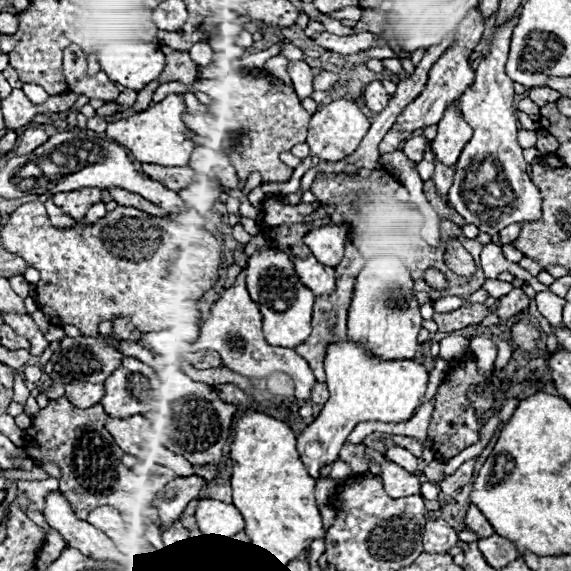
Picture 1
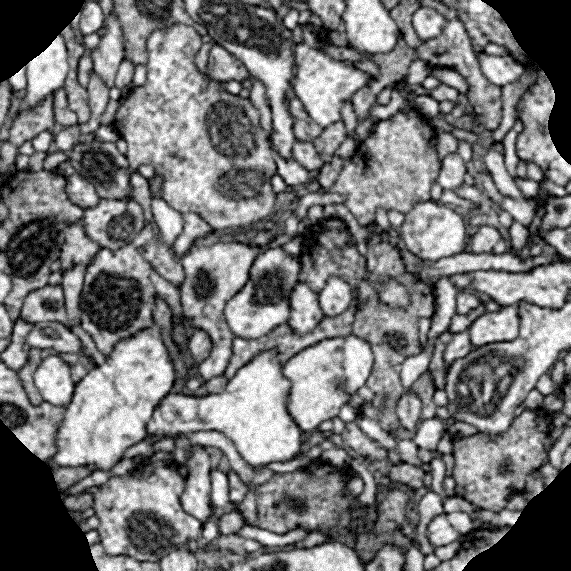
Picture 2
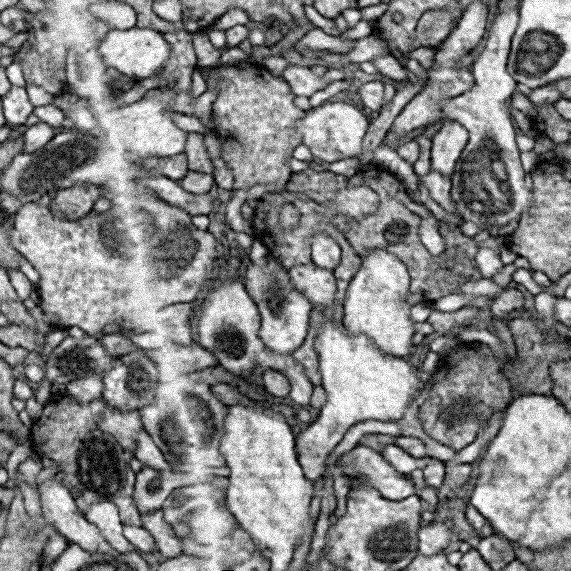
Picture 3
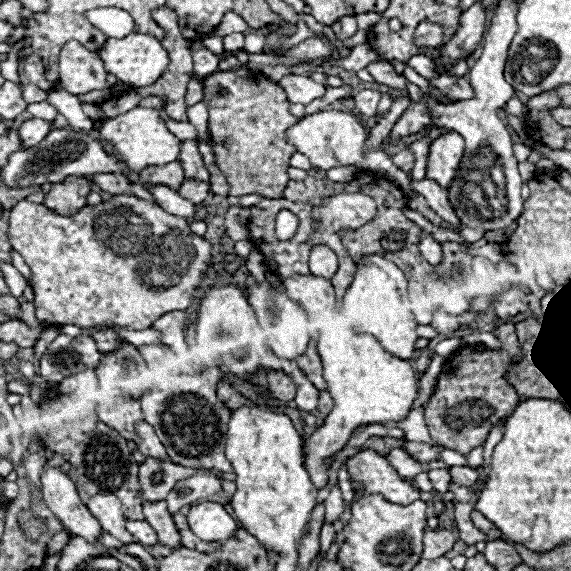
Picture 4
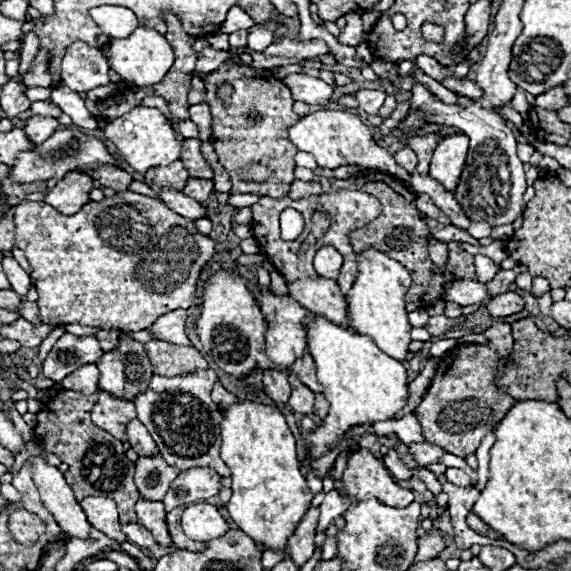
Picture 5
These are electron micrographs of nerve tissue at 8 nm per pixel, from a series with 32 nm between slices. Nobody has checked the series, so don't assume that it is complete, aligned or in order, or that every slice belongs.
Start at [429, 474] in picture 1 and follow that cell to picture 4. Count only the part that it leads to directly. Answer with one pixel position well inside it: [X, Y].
[440, 479]

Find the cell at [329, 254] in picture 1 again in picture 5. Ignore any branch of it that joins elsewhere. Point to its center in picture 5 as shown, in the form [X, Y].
[328, 261]

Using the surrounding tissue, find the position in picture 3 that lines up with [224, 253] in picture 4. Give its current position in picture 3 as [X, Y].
[227, 245]

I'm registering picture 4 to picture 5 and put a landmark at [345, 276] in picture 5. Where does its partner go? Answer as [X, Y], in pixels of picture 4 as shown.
[341, 278]

